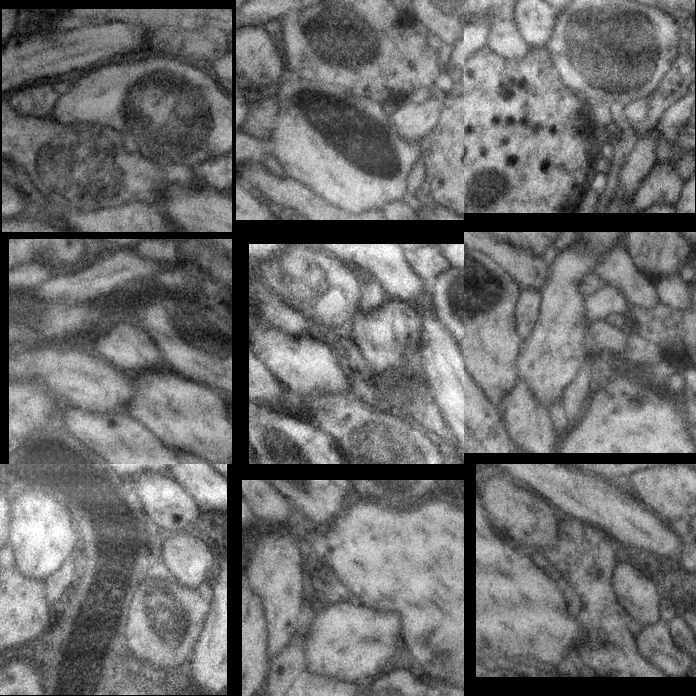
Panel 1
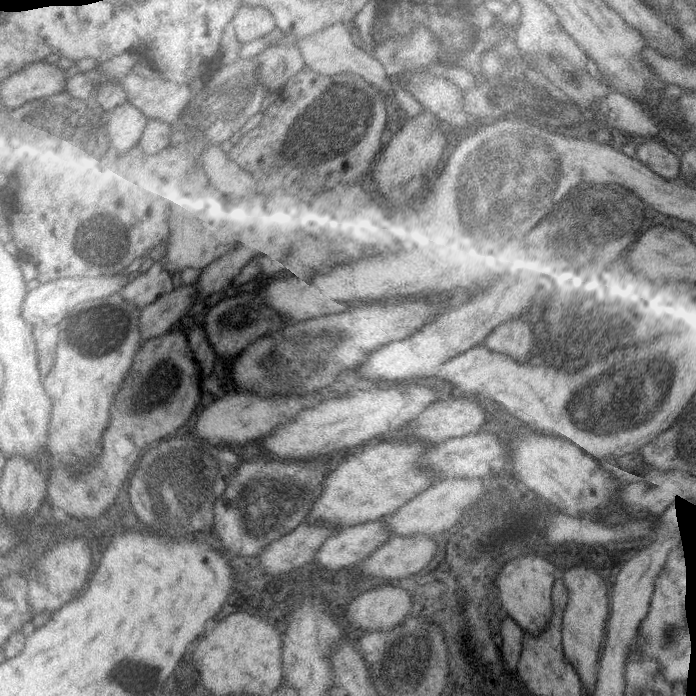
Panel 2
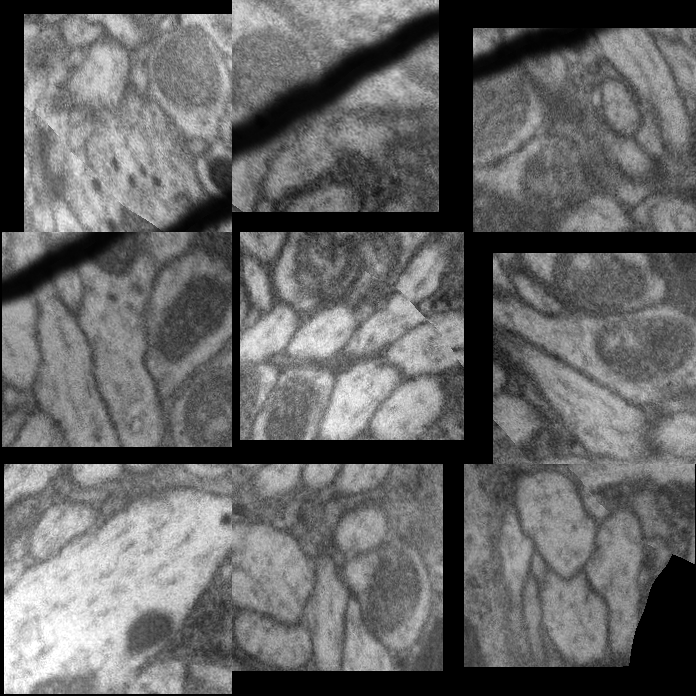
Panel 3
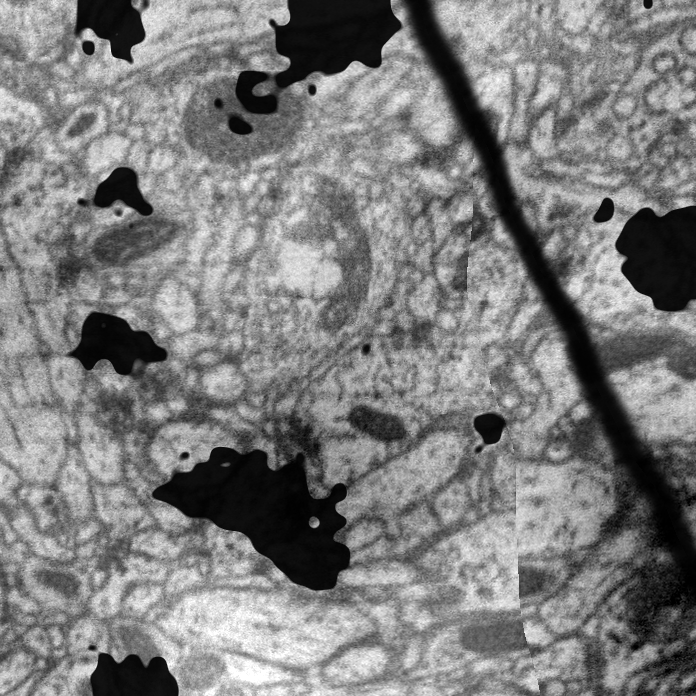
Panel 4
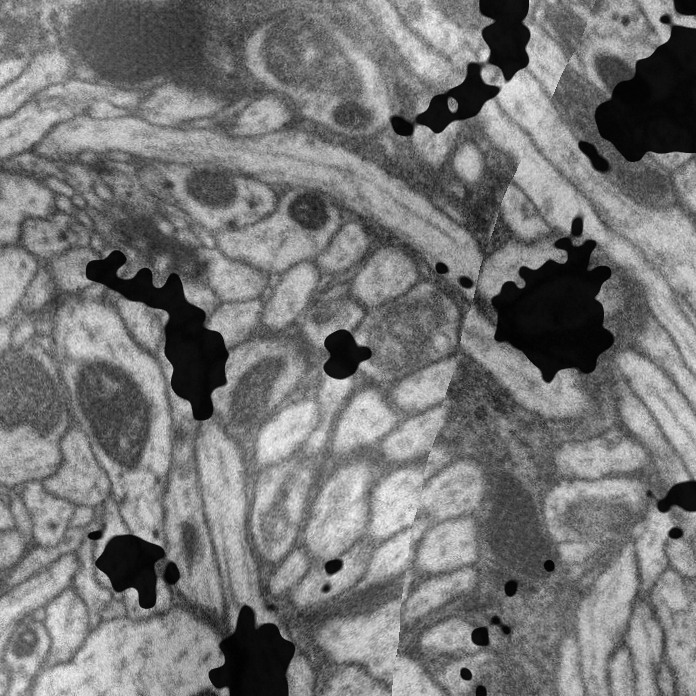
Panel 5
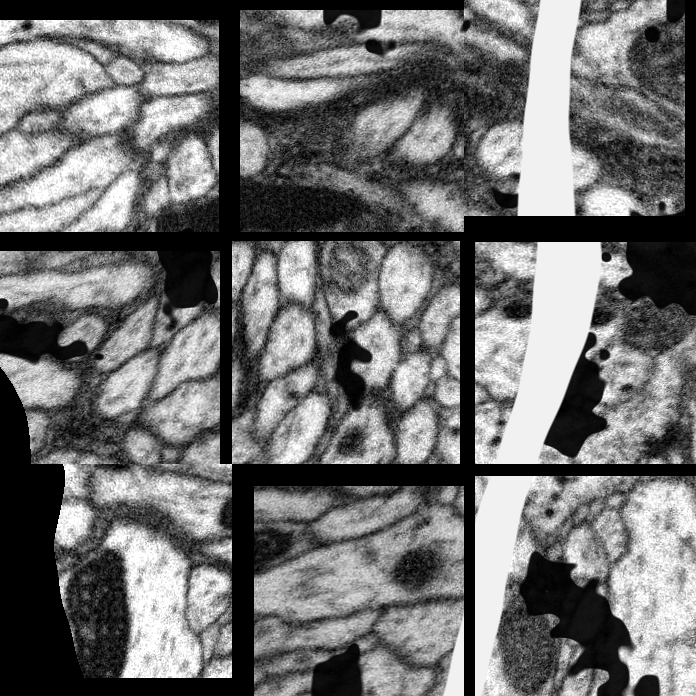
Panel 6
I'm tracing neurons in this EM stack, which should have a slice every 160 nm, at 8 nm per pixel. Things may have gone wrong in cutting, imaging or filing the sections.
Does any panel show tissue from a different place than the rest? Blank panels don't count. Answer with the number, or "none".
4

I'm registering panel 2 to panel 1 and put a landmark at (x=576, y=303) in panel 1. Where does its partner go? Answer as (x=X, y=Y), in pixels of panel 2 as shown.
(x=0, y=326)

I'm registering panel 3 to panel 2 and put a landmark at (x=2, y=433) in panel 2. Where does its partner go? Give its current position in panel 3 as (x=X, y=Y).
(x=42, y=358)

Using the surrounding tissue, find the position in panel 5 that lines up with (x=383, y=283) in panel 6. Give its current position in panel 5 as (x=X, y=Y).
(x=371, y=311)

